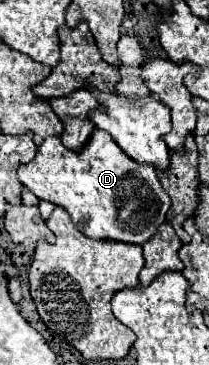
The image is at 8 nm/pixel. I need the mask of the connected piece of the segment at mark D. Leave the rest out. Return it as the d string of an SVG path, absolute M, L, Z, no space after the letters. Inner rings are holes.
M95 129L81 153L69 151L59 137L47 137L37 149L31 163L17 171L19 181L41 201L63 207L77 229L101 241L121 241L141 245L157 233L165 223L171 207L169 195L163 191L151 165L137 165L127 157L109 133Z

